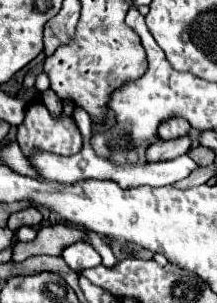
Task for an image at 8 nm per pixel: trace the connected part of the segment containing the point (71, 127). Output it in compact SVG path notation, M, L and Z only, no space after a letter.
M31 100L25 120L17 126L17 140L39 140L41 148L57 154L77 154L83 146L83 136L73 116L53 116L43 100Z

